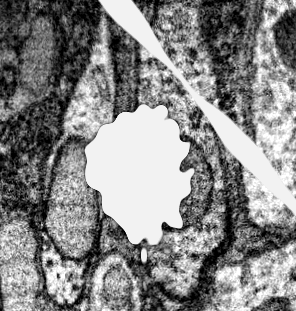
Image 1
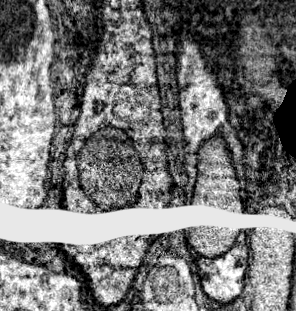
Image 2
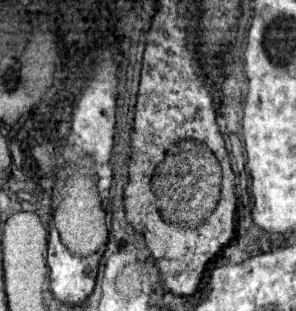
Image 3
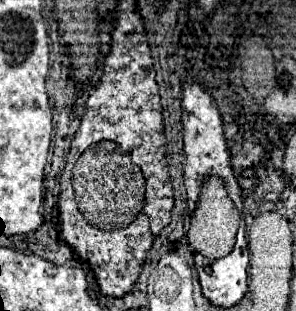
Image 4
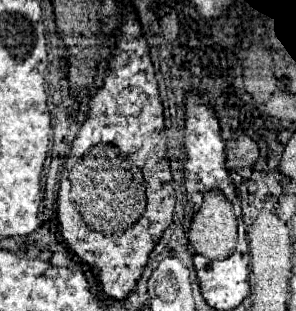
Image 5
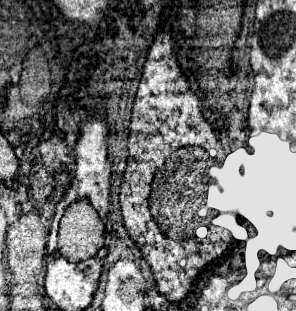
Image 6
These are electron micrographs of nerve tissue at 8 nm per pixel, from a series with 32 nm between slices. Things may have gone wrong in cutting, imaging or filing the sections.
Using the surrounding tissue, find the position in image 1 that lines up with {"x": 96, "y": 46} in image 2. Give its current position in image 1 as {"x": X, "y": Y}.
{"x": 203, "y": 51}

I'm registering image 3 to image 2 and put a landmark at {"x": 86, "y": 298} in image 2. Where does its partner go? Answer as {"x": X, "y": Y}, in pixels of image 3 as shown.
{"x": 207, "y": 286}

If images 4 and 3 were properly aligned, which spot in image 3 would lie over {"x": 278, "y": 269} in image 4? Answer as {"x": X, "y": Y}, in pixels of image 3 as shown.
{"x": 17, "y": 269}

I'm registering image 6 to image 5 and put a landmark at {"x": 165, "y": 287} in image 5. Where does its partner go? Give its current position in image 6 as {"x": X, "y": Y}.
{"x": 130, "y": 287}

